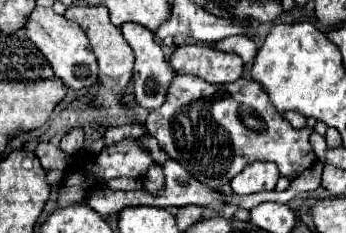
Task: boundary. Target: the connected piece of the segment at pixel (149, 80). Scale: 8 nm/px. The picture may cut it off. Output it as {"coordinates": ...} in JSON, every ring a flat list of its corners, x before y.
{"coordinates":[[124,23,120,31,136,55,134,65,136,101,148,111,152,111,158,105,162,105,168,81,172,81,174,77,174,69,166,63,162,47,154,41,154,35,148,33,148,29,144,29,142,25]]}

